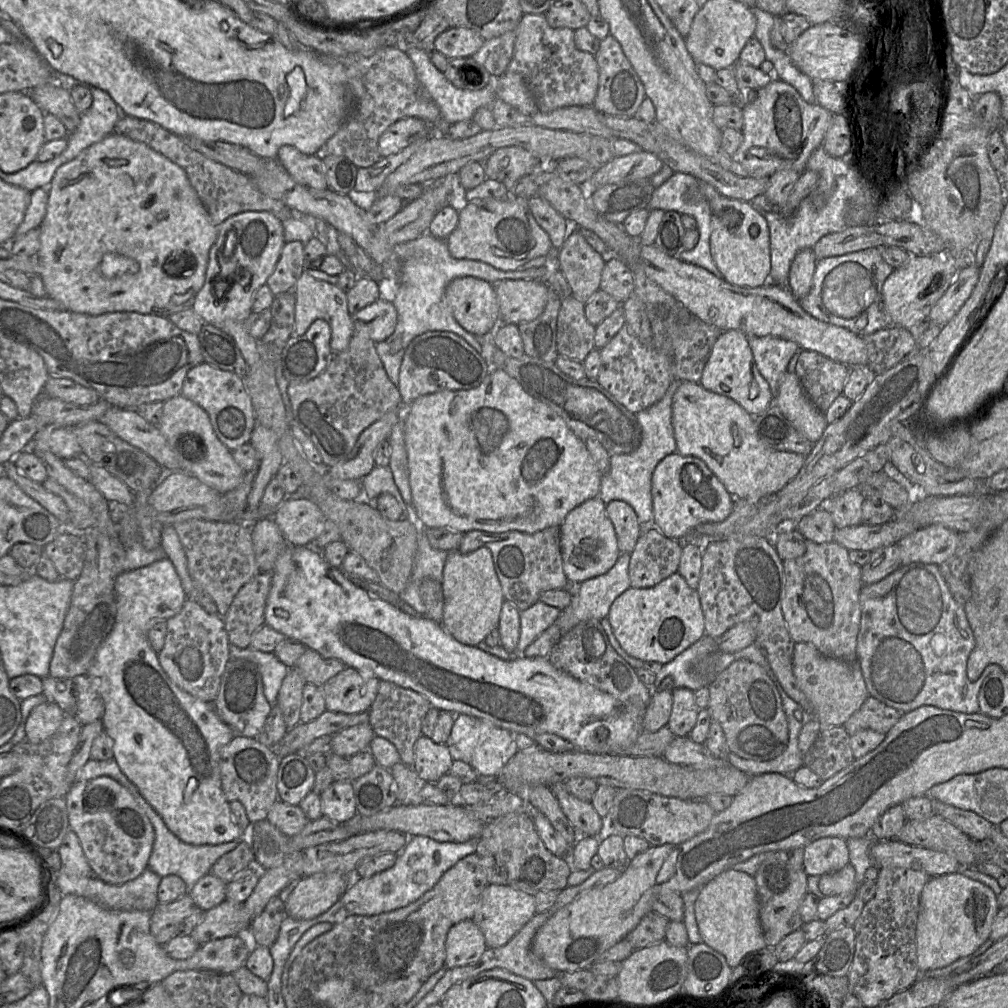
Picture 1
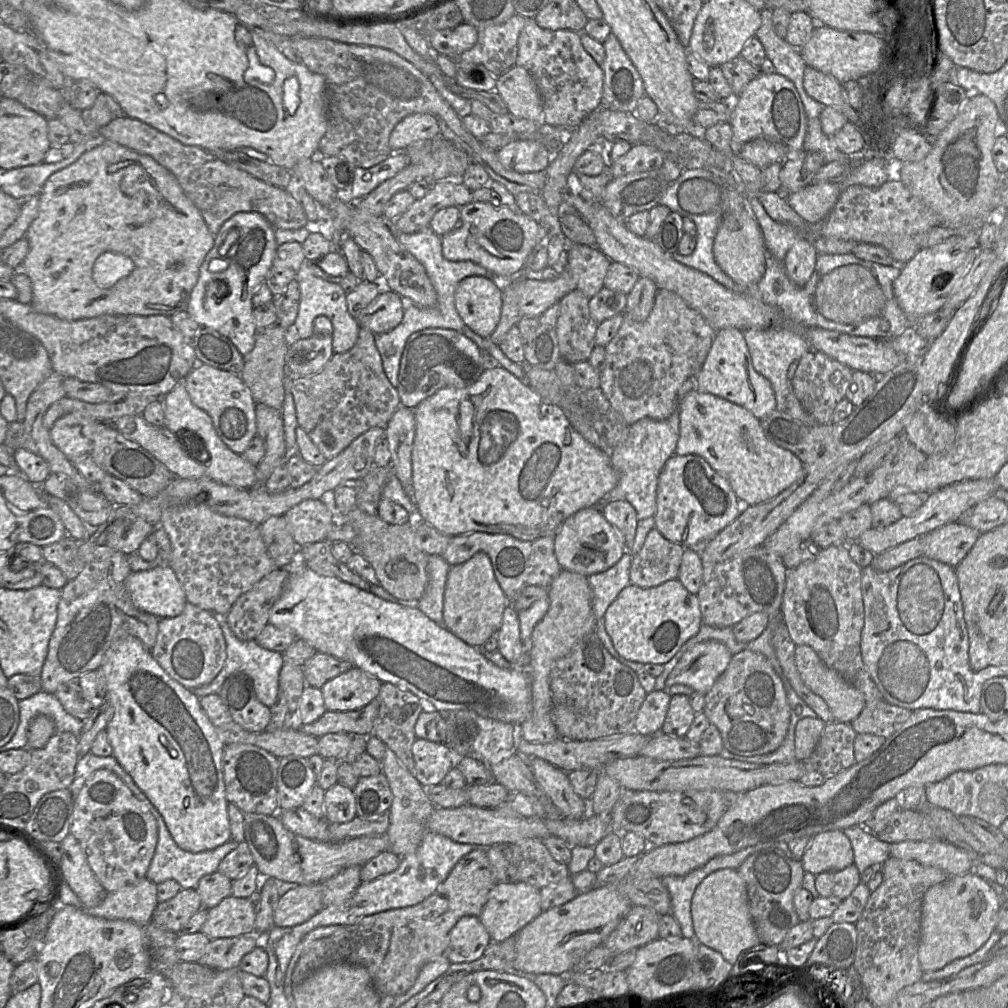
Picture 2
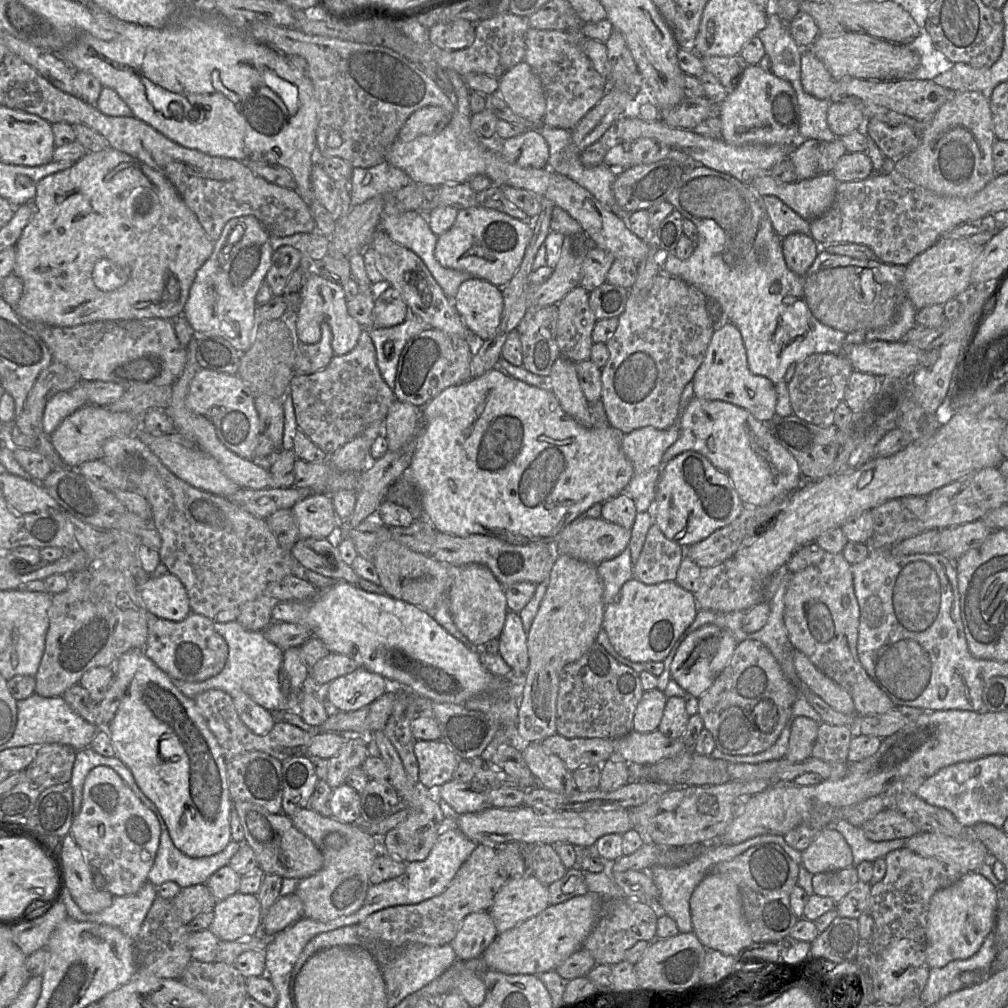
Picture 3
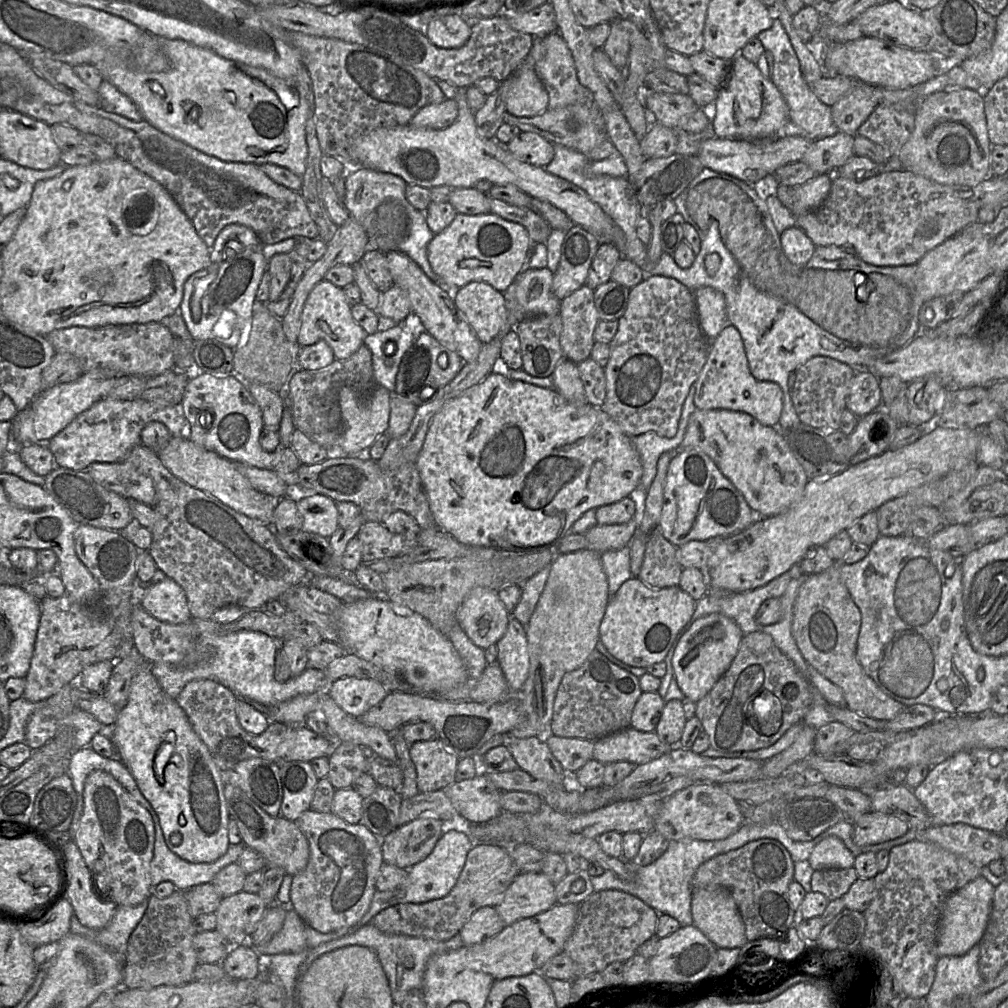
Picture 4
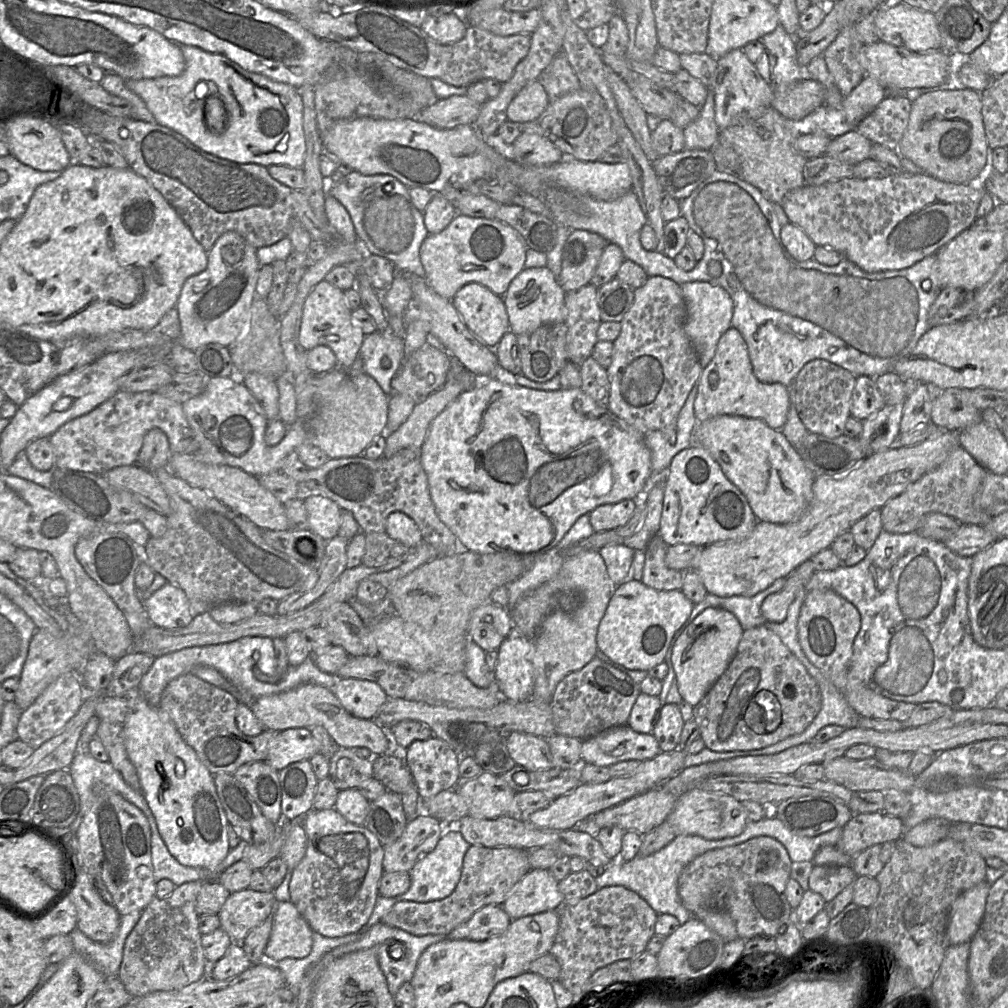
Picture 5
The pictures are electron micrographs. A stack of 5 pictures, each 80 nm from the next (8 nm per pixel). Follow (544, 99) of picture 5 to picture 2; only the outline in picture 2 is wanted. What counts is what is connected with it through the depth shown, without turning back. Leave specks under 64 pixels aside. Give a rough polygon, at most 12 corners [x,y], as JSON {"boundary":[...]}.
{"boundary":[[514,65],[495,90],[513,116],[542,122],[533,77]]}

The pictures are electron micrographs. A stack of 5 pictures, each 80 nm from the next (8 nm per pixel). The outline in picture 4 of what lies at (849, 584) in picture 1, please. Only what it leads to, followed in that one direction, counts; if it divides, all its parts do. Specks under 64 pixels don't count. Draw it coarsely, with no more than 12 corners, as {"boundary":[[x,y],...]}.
{"boundary":[[839,563],[806,577],[791,624],[846,707],[889,721],[908,706],[857,659],[861,613]]}

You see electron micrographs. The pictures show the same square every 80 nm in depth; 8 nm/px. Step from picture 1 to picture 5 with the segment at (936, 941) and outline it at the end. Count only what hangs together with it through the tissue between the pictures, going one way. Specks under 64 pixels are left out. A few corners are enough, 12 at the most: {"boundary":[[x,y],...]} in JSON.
{"boundary":[[985,880],[953,902],[947,926],[950,945],[968,942],[985,912]]}

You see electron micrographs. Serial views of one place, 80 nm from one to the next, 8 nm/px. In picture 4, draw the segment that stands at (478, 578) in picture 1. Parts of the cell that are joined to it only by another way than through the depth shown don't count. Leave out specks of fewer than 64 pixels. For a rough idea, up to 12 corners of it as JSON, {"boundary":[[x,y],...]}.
{"boundary":[[476,587],[456,616],[486,649],[505,634],[510,612],[498,590]]}

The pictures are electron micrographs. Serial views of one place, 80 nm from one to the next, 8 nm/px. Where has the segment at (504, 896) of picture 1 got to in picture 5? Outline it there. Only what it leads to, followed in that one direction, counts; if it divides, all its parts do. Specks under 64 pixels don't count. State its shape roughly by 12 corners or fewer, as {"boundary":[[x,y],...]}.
{"boundary":[[531,869],[502,904],[511,920],[559,910],[547,869]]}

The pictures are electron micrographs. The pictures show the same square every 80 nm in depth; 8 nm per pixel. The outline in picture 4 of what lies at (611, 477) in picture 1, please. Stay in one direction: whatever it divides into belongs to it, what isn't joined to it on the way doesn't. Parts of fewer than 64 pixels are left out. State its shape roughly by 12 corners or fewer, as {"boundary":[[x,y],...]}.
{"boundary":[[693,384],[683,403],[677,433],[653,431],[632,437],[643,469],[637,496],[646,493],[657,473],[659,457],[681,444],[696,409]]}

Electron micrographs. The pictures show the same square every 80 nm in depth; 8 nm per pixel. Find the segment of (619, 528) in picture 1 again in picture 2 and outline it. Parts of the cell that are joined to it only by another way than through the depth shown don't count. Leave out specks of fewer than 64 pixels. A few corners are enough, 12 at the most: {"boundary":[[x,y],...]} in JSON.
{"boundary":[[625,500],[609,501],[603,516],[633,544],[638,518]]}

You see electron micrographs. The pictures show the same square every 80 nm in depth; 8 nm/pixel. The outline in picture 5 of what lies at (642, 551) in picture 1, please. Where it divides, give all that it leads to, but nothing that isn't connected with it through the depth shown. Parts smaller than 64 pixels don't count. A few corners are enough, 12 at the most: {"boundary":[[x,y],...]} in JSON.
{"boundary":[[659,535],[645,549],[641,581],[656,590],[681,590],[685,571],[667,567]]}

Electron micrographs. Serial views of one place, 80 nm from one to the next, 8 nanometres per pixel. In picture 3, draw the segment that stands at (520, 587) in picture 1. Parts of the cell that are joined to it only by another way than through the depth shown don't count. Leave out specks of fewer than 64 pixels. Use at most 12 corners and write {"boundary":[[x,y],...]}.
{"boundary":[[436,533],[429,556],[482,564],[503,587],[548,580],[549,544]]}

